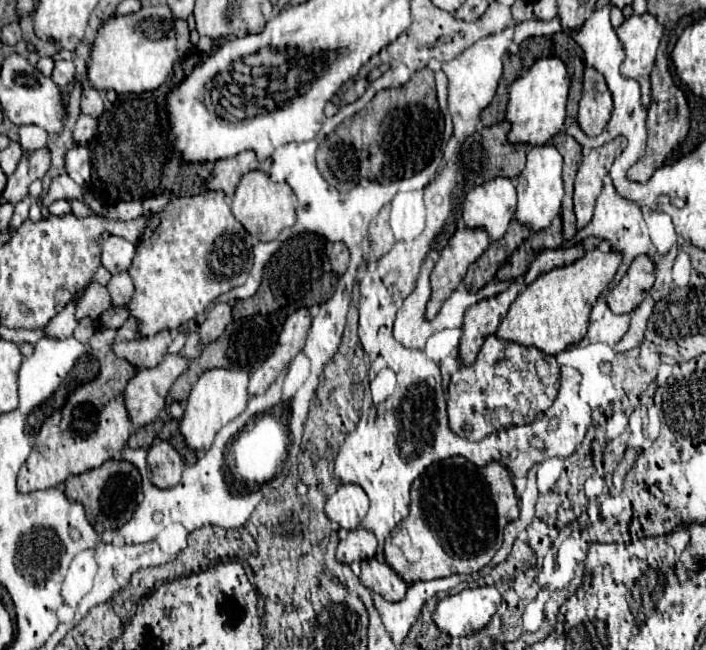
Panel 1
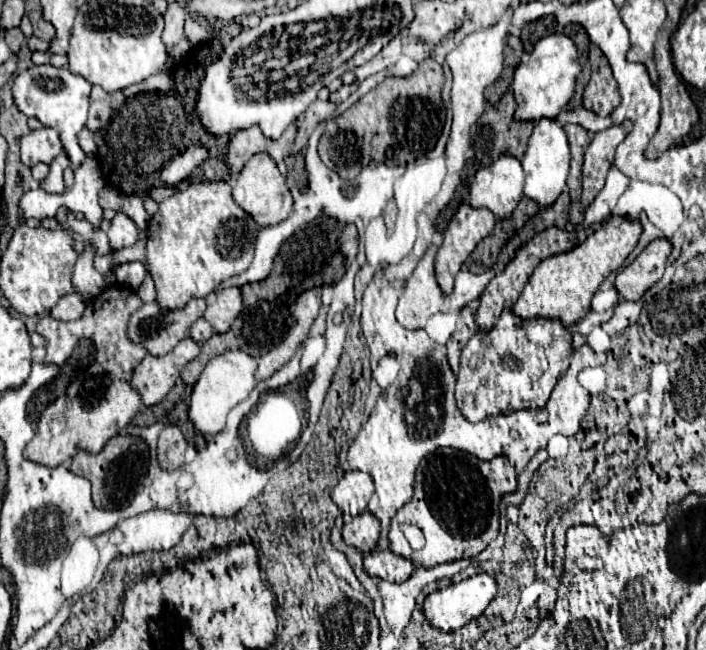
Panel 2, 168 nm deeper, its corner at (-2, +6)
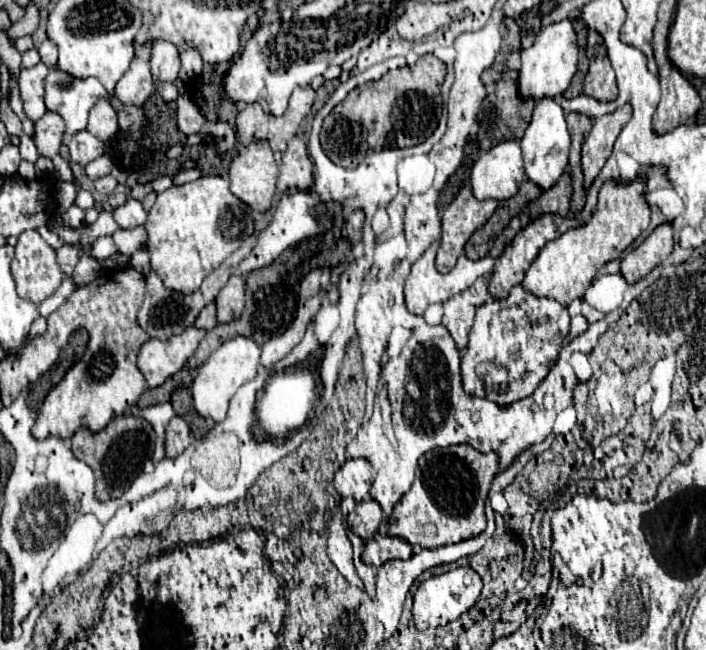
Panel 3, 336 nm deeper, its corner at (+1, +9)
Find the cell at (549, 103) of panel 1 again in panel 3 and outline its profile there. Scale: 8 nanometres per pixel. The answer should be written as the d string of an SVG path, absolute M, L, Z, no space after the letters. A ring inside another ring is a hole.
M562 20L550 26L544 26L530 48L520 52L520 72L518 72L518 92L526 98L556 98L564 94L564 90L570 86L570 80L576 72L576 60L578 60L578 46L576 46L576 32L570 24L570 20Z

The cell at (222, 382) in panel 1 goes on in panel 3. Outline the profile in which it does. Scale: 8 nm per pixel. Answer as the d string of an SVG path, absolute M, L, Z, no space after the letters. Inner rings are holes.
M232 338L228 342L224 342L224 346L220 346L200 368L198 368L198 376L192 382L192 398L194 398L194 408L202 418L210 418L214 422L222 422L226 418L226 410L228 410L228 400L234 396L234 392L248 380L252 380L258 375L269 375L266 370L258 367L258 358L262 356L262 346L256 342L252 342L250 338Z

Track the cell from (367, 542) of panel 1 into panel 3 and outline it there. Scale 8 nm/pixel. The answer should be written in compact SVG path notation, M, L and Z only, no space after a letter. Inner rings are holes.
M366 500L356 504L356 508L348 514L350 530L360 536L362 540L374 538L378 526L382 522L382 510L374 500Z

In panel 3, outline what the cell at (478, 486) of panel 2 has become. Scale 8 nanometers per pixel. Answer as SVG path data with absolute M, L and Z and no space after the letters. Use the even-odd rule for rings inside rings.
M468 444L436 448L420 458L416 468L416 480L404 500L400 500L390 518L388 534L402 538L410 544L418 544L426 550L470 540L484 532L486 514L484 502L492 480L500 472L498 454L482 454Z

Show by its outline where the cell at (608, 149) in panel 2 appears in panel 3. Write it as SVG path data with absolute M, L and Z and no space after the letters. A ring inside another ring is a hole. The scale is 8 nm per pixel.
M622 106L620 110L592 120L592 130L582 146L582 170L584 170L584 188L588 190L612 154L614 140L620 130L632 118L632 108Z

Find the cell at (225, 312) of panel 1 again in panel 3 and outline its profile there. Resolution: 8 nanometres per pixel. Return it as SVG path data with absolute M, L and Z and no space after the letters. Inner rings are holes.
M238 274L230 276L226 286L220 290L220 294L214 300L216 302L216 316L218 316L220 324L232 322L242 314L242 310L244 310L244 290L246 290L244 278L238 276Z

